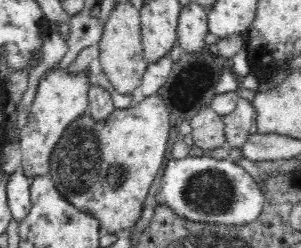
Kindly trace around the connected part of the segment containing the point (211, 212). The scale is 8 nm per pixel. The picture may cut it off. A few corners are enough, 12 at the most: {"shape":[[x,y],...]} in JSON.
{"shape":[[172,158],[159,198],[181,218],[247,226],[263,189],[231,158]]}

